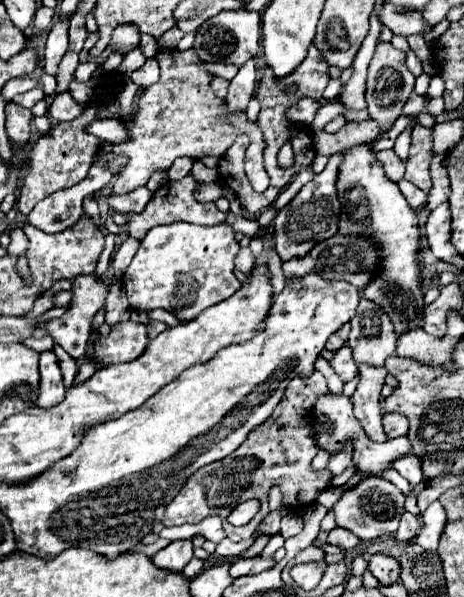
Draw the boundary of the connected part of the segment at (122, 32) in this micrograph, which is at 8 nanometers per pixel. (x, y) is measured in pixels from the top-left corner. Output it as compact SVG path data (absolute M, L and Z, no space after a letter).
M118 25L114 35L112 35L114 43L120 43L120 51L128 53L130 49L134 49L138 45L138 29L134 25Z

